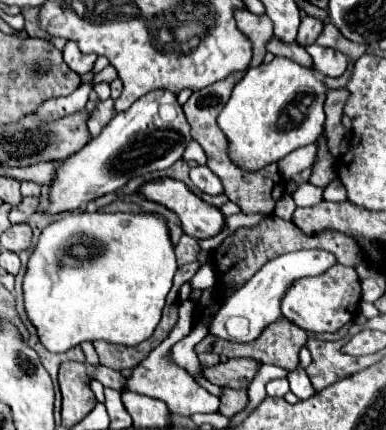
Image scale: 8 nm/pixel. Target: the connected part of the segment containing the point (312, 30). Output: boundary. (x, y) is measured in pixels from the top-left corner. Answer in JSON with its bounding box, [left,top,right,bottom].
[297,16,323,46]

